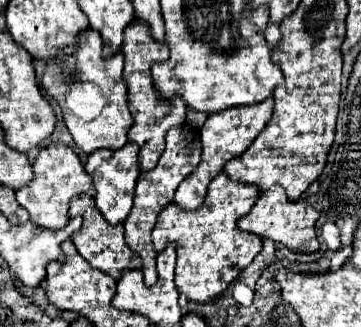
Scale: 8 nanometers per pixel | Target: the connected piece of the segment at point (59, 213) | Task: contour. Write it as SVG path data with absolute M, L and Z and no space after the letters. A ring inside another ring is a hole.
M51 143L51 145L43 147L33 163L33 173L35 173L35 177L27 183L27 187L17 189L17 201L21 207L25 207L29 211L31 221L37 223L39 227L47 227L47 229L65 227L69 221L71 197L81 195L81 193L95 195L91 175L81 165L79 155L63 143Z

